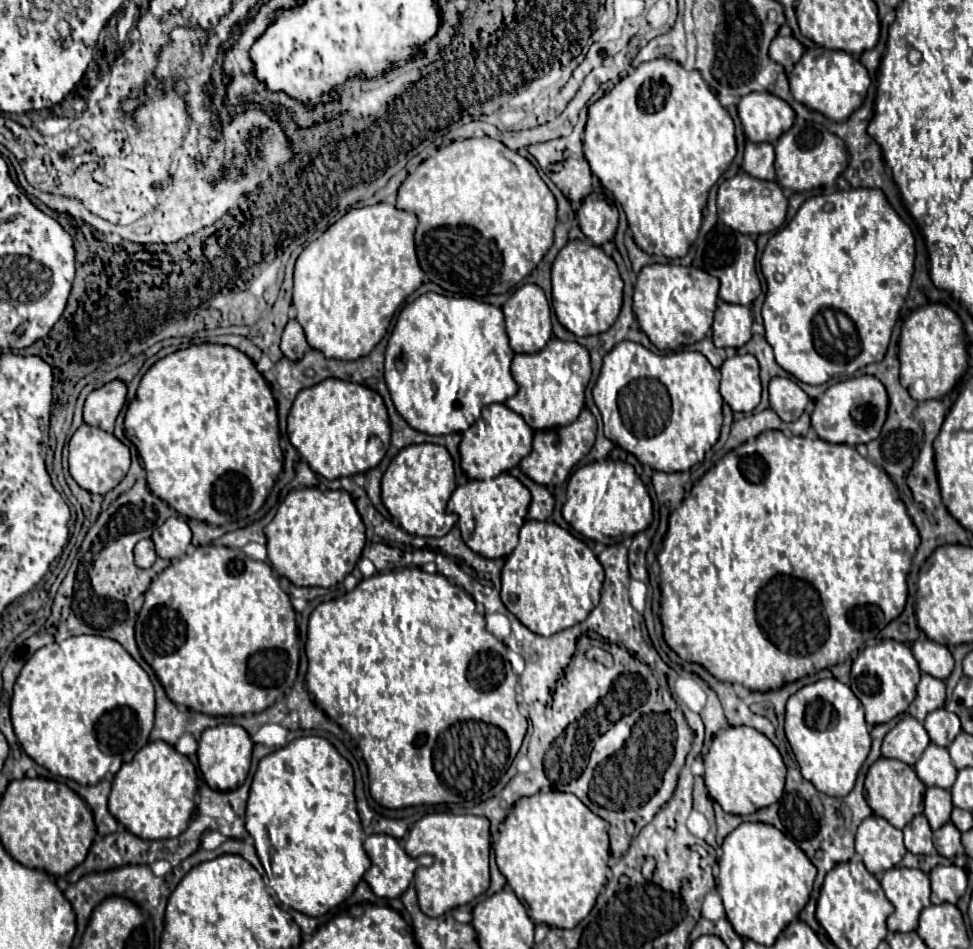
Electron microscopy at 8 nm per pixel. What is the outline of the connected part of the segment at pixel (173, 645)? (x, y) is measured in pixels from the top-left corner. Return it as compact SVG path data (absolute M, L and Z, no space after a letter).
M204 545L204 547L196 547L192 553L188 553L184 559L174 561L172 565L168 565L160 575L156 575L156 579L150 583L150 587L146 589L144 595L144 605L138 613L136 619L136 643L138 649L144 657L144 661L156 669L156 677L160 679L160 683L166 687L166 695L170 695L170 699L178 705L184 705L192 711L198 713L206 713L206 715L244 715L244 713L260 713L266 707L270 707L274 703L274 699L286 695L296 679L298 673L298 661L300 661L300 649L298 649L298 627L296 627L296 611L290 603L288 593L280 587L278 577L274 575L272 567L264 561L256 561L250 559L242 549L232 549L232 547L216 547L216 545Z

